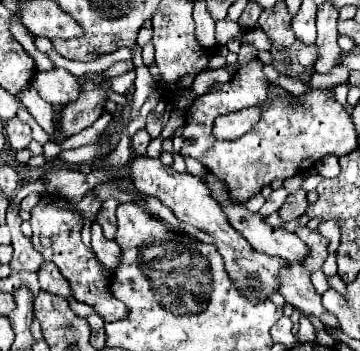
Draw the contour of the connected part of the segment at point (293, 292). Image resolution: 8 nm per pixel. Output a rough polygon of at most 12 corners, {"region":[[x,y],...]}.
{"region":[[300,262],[280,272],[278,292],[288,304],[339,326],[322,306],[310,272]]}

